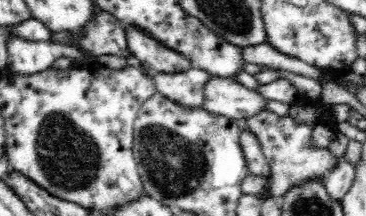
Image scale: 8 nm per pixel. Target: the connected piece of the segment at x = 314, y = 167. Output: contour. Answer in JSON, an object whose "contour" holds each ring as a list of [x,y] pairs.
{"contour":[[[271,110],[261,111],[259,115],[248,118],[247,129],[251,130],[259,138],[263,152],[267,156],[270,165],[268,175],[268,193],[270,197],[278,199],[285,197],[291,189],[307,183],[307,181],[326,181],[327,175],[339,163],[339,157],[335,156],[328,146],[320,147],[313,144],[313,124],[299,122],[291,116],[275,114]]]}

